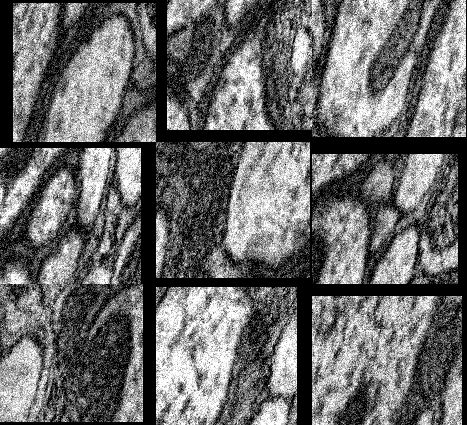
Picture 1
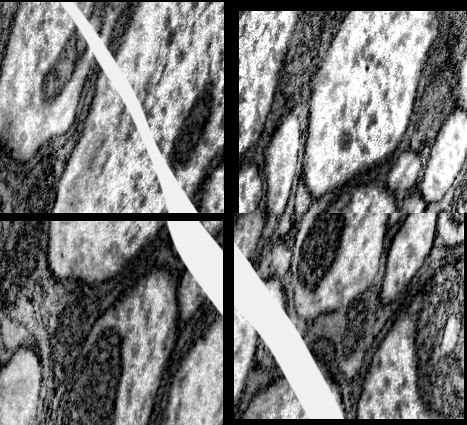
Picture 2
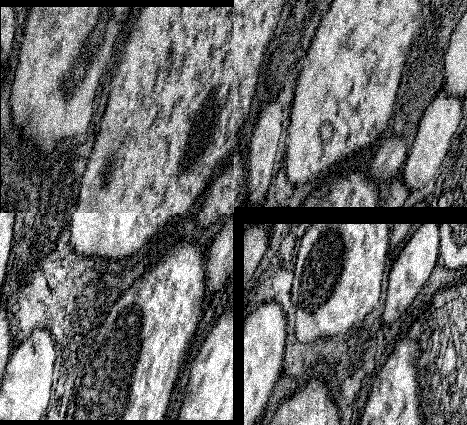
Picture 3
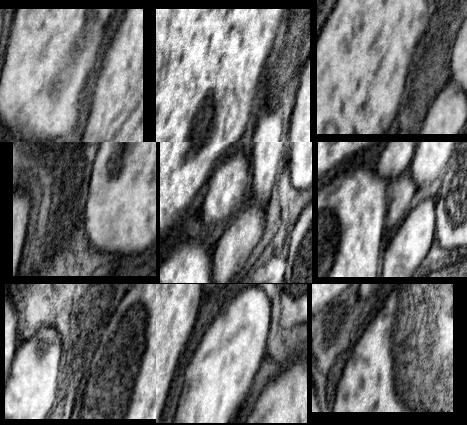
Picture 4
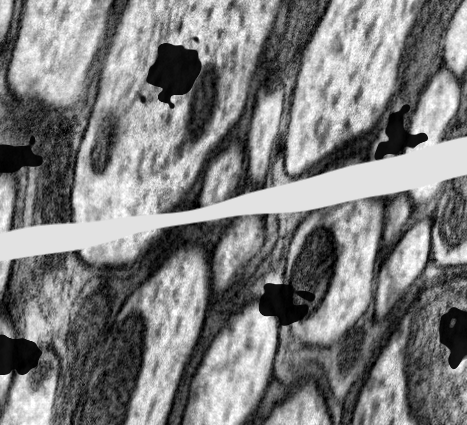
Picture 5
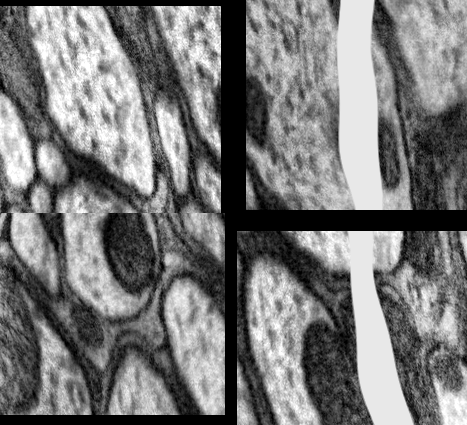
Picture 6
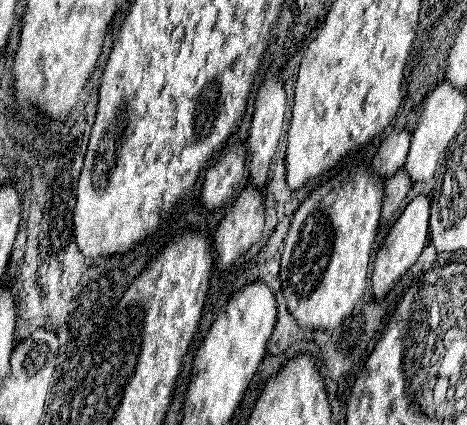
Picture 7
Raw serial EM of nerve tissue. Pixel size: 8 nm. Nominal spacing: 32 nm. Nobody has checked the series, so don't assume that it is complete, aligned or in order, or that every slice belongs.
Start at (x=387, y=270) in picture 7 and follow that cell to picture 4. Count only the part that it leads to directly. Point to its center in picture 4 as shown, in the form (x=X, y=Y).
(x=409, y=247)

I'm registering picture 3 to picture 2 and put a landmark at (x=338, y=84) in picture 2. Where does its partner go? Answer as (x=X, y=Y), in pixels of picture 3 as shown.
(x=322, y=73)

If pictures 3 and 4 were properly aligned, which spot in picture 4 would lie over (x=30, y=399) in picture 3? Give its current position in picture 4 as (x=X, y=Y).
(x=36, y=397)

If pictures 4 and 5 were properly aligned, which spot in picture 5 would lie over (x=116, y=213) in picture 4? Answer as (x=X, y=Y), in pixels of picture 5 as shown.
(x=102, y=208)

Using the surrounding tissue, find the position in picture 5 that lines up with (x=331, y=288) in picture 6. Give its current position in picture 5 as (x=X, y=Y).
(x=127, y=276)

